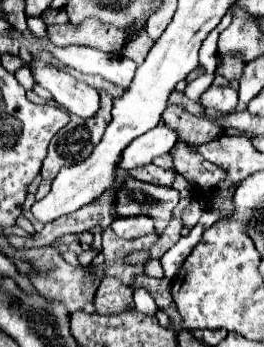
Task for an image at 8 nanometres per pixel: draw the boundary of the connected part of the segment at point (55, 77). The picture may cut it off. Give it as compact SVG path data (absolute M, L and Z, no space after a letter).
M32 60L30 66L36 82L42 88L50 90L54 100L70 114L76 114L80 118L92 118L92 114L96 114L96 110L100 108L100 96L92 86L78 82L70 74L60 72L58 68L38 60Z

